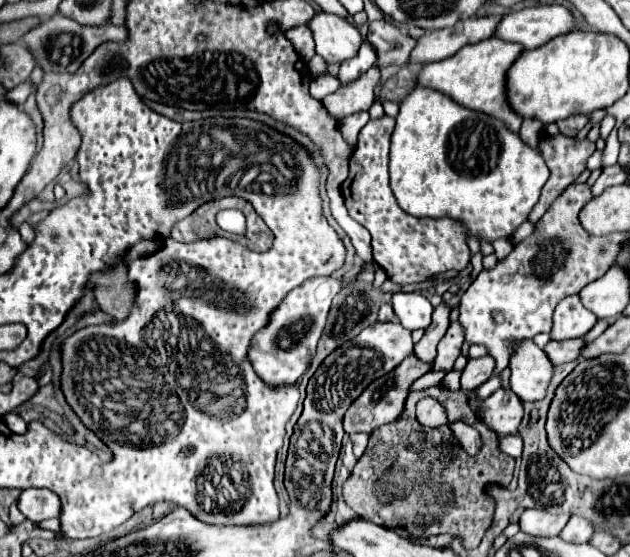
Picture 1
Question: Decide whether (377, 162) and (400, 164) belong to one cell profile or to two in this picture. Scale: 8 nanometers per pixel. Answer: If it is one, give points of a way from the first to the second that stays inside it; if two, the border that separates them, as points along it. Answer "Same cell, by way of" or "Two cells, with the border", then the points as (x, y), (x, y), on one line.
Two cells, with the border (396, 119), (393, 135), (391, 136), (390, 162), (388, 163), (390, 187), (396, 201), (399, 203), (400, 209), (416, 217)

